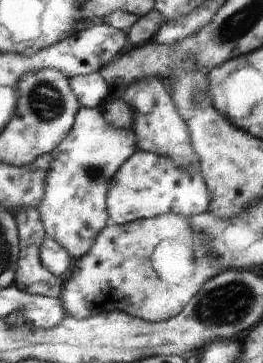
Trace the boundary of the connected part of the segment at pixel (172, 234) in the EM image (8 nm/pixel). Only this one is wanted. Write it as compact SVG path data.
M169 213L125 225L109 222L106 229L95 238L93 249L73 261L70 275L63 281L59 298L66 314L82 320L100 312L125 311L135 319L164 322L181 313L183 307L199 293L209 279L225 270L225 267L219 265L219 259L209 255L187 285L169 285L155 275L149 259L155 245L159 245L163 239L175 239L179 235L189 237L193 233L193 229L189 227L189 219L191 217Z

